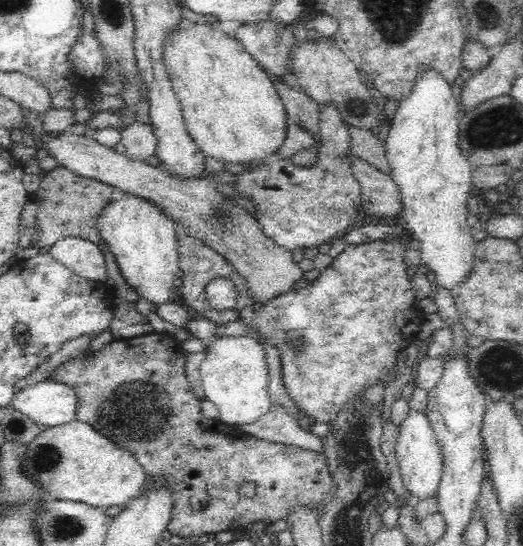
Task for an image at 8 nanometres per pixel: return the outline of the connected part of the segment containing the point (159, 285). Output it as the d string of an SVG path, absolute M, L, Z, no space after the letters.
M116 193L112 202L100 209L100 216L97 218L97 232L110 246L122 276L134 286L140 298L145 298L151 304L168 303L172 287L175 286L175 272L179 269L177 229L177 223L160 206L136 194Z

